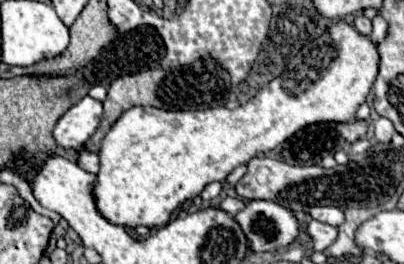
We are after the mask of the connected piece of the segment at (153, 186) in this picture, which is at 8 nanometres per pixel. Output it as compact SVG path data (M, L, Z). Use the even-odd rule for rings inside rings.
M338 20L334 24L328 26L328 30L318 36L320 42L308 42L286 66L286 70L274 78L268 86L264 86L252 100L248 100L244 106L238 106L234 110L228 110L228 108L208 108L208 110L160 110L160 108L130 108L128 112L124 112L116 124L108 130L108 134L104 136L102 140L102 146L100 146L100 152L98 152L98 158L100 158L100 170L96 174L96 180L94 180L94 186L92 186L92 194L96 198L96 210L100 212L100 216L104 216L108 222L116 224L116 226L130 226L130 228L136 228L136 226L148 226L148 228L158 228L158 226L164 226L170 222L174 210L178 210L184 202L200 196L200 192L204 190L206 184L210 182L222 182L236 166L240 164L246 164L252 156L260 154L260 152L268 152L272 148L276 148L278 144L282 144L284 140L288 140L294 132L298 132L300 128L304 126L310 126L310 124L318 124L318 122L350 122L356 118L356 110L358 106L366 100L376 76L378 76L378 64L380 64L380 54L378 54L378 46L370 40L370 36L364 36L360 34L354 26Z

